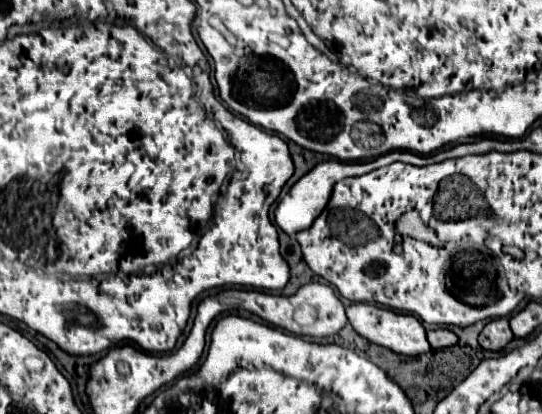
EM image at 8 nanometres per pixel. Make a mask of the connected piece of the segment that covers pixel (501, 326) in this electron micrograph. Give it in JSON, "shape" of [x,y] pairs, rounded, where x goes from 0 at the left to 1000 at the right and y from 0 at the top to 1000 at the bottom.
{"shape":[[[913,768],[913,773],[906,773],[891,792],[891,802],[884,812],[887,841],[910,845],[910,850],[913,845],[928,845],[943,821],[946,821],[946,802],[939,792],[939,773],[935,768]]]}

